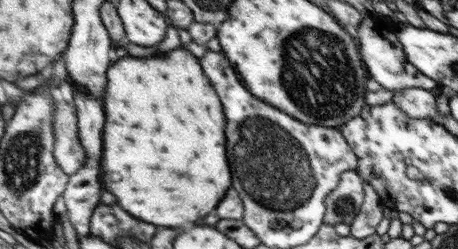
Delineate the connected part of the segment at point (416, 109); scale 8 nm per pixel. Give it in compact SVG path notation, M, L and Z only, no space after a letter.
M418 87L400 89L392 92L391 101L411 119L435 119L437 115L435 105L435 91L426 91Z

